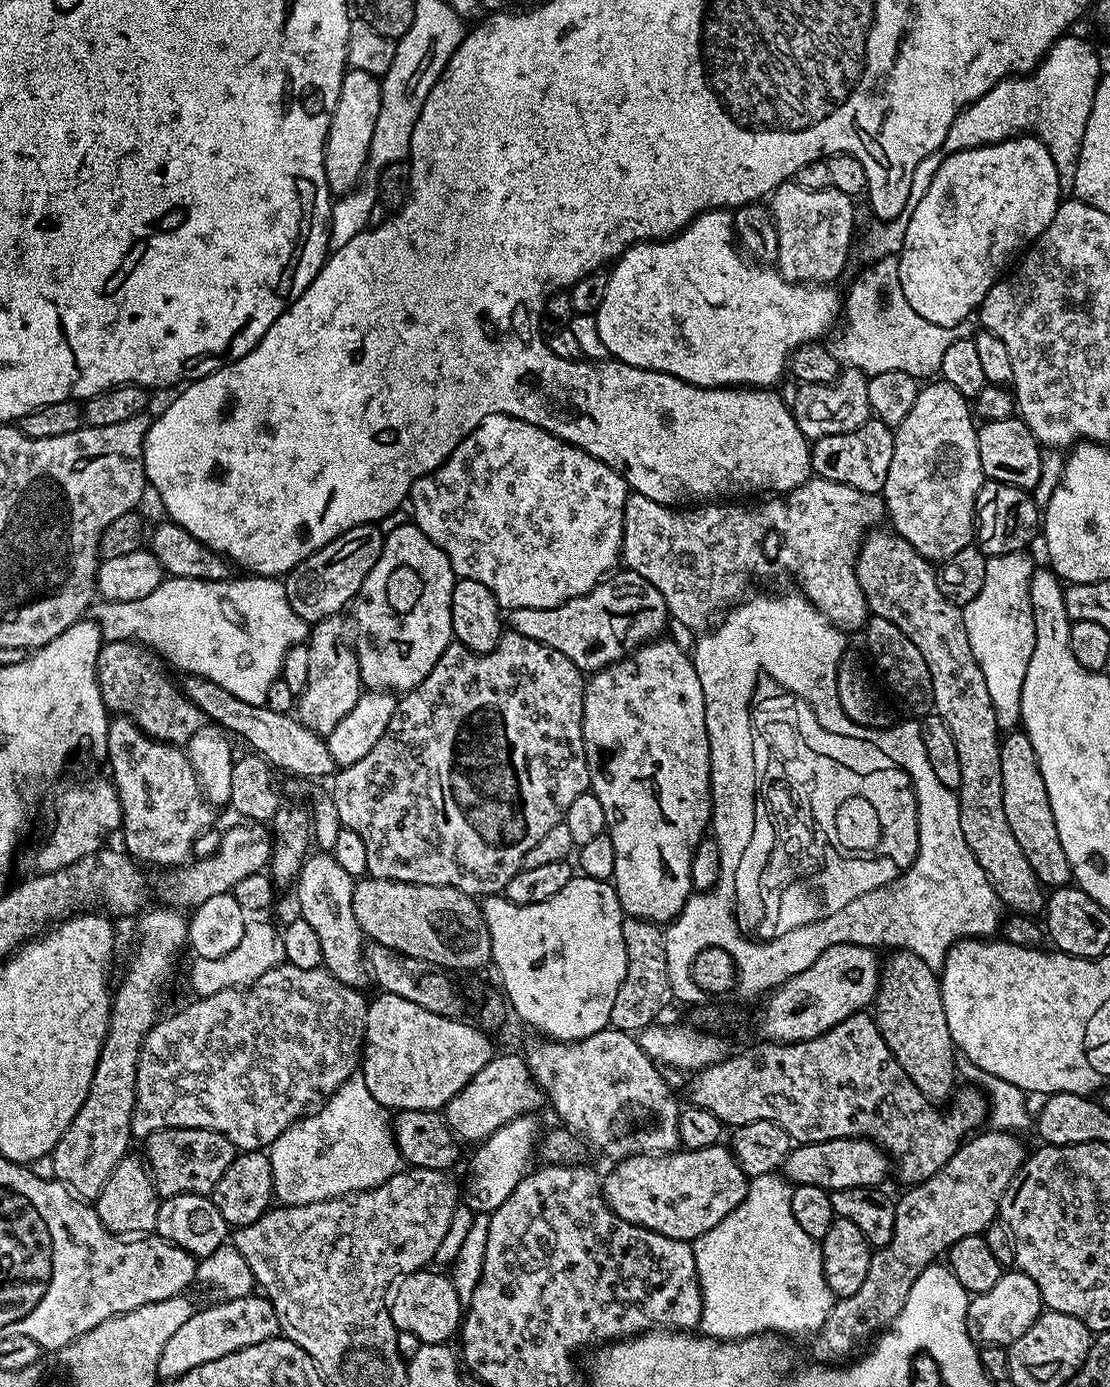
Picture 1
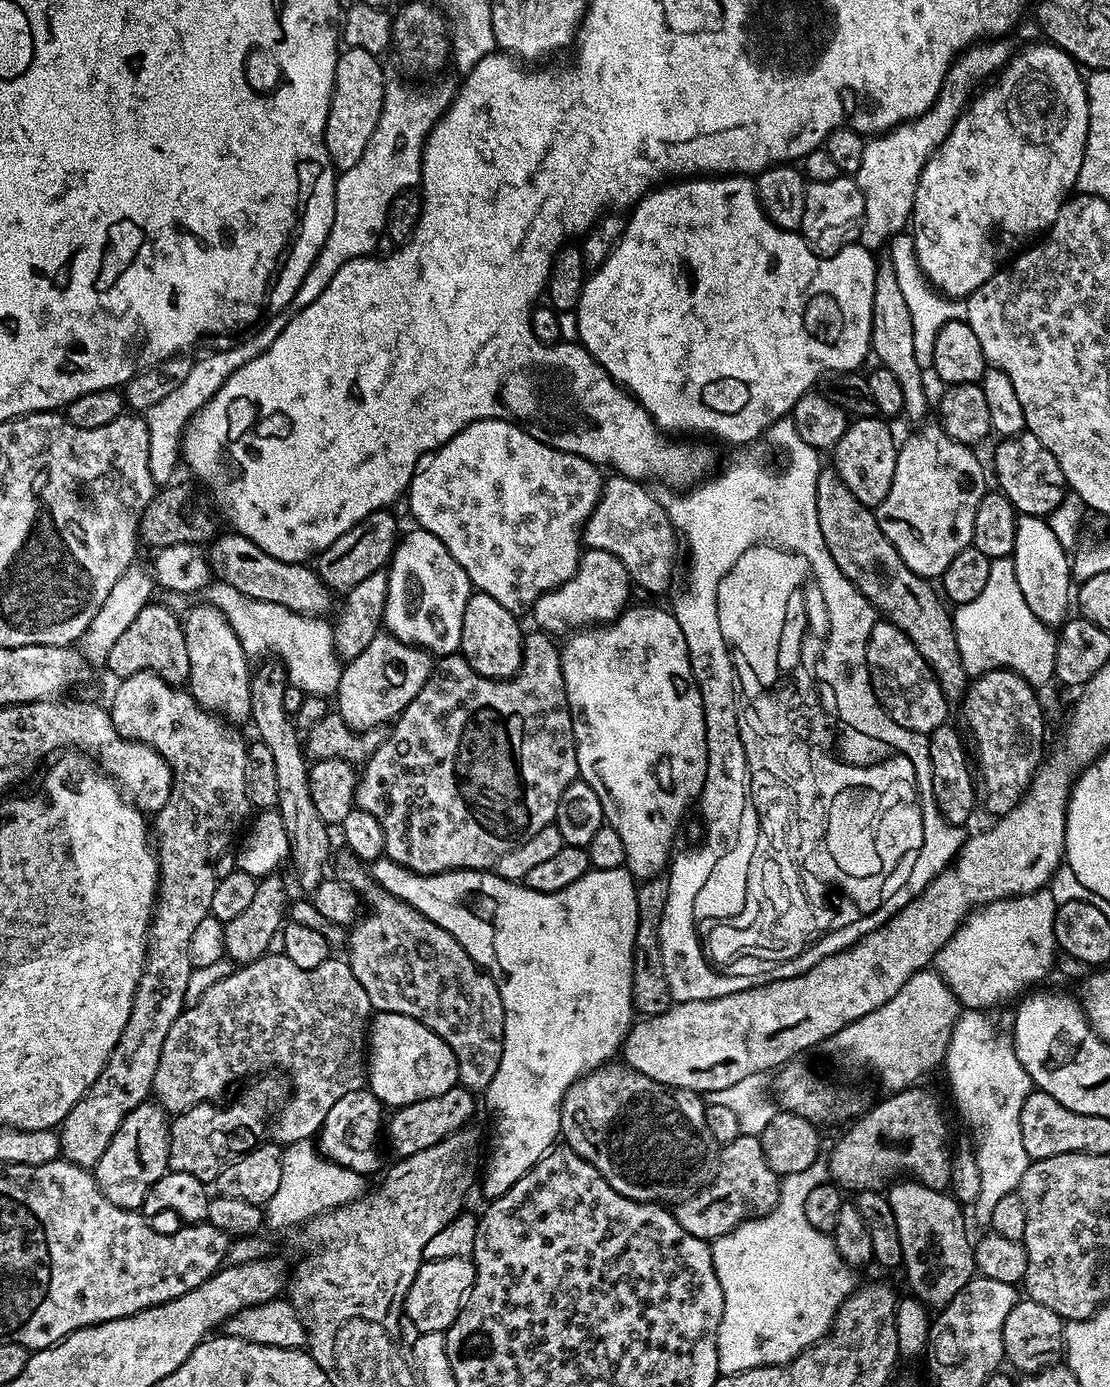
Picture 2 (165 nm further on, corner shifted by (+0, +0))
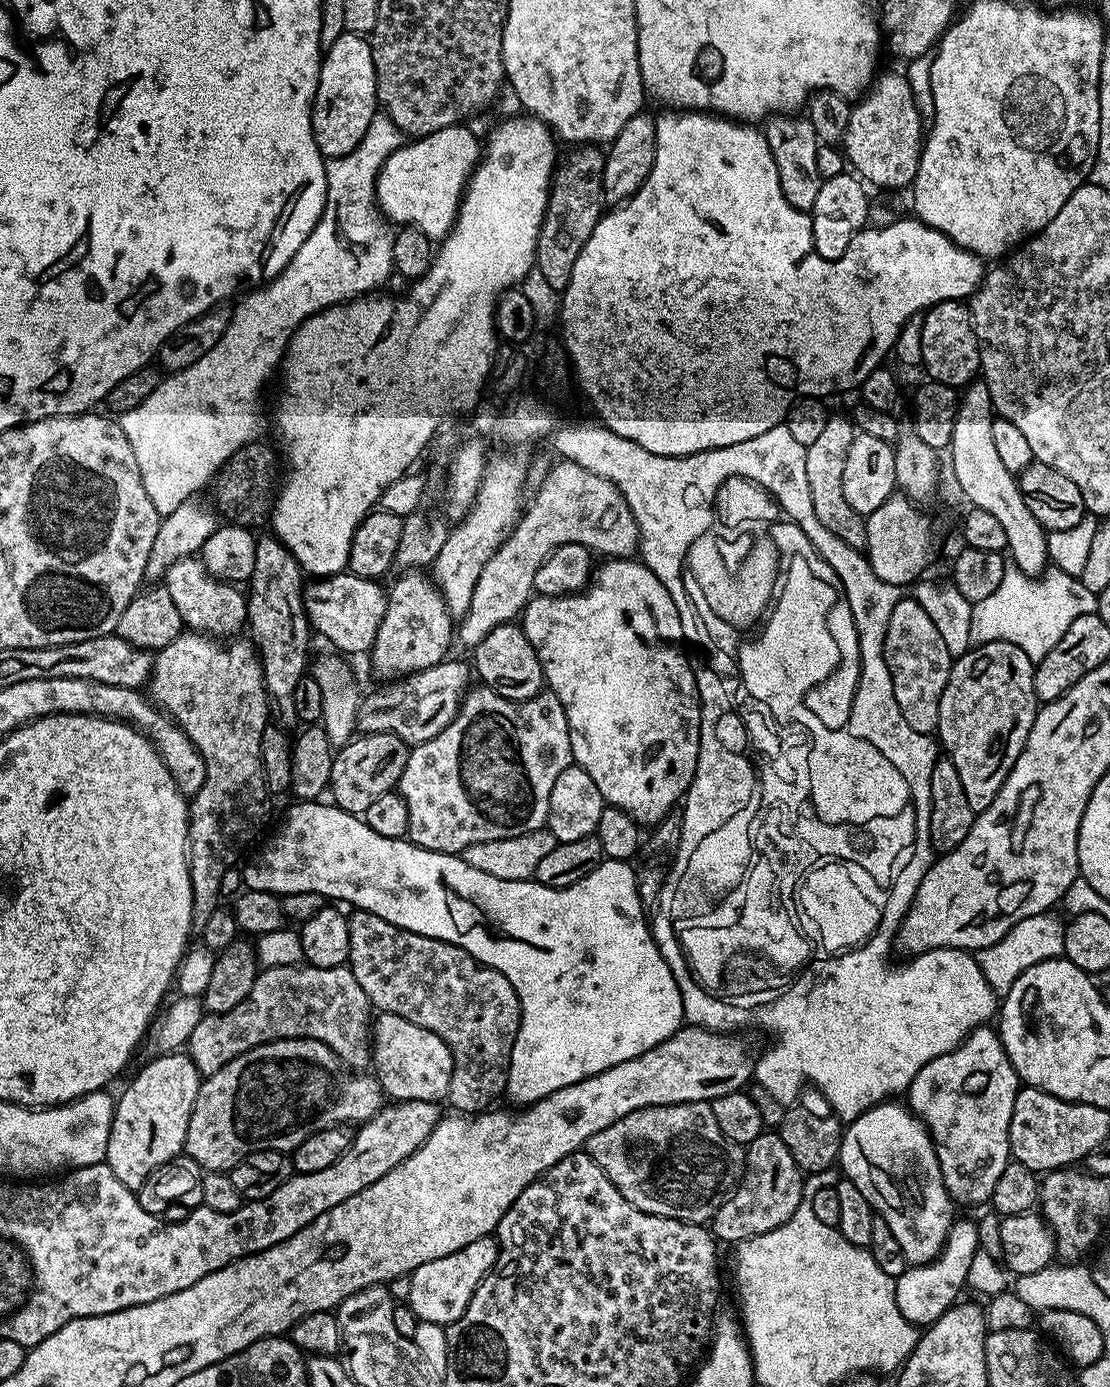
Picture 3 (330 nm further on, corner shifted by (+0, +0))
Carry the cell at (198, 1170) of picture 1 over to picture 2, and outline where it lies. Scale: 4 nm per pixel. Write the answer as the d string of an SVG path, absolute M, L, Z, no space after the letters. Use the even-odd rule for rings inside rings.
M280 1074L257 1075L251 1083L244 1086L249 1088L242 1089L240 1097L229 1104L209 1102L173 1115L168 1125L169 1169L182 1174L194 1174L194 1178L212 1182L229 1160L243 1156L261 1143L270 1128L272 1100L276 1106L280 1106L290 1096L289 1081L283 1075L272 1075Z

